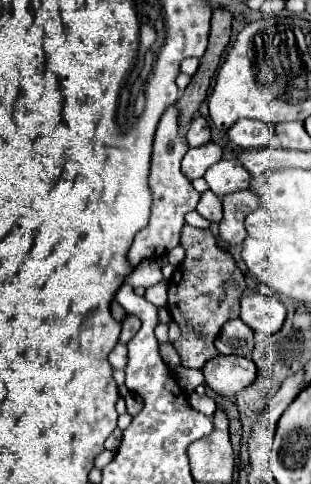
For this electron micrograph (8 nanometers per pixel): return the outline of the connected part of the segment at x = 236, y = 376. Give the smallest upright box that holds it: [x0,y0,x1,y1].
[202,356,256,396]

